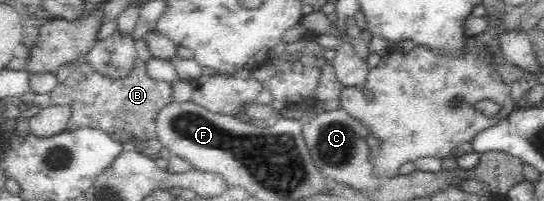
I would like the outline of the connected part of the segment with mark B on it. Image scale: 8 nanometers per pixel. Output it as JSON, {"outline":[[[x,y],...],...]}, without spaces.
{"outline":[[[85,56],[75,61],[61,64],[55,73],[57,85],[45,94],[25,90],[16,101],[29,107],[51,107],[63,105],[70,109],[67,130],[91,127],[111,134],[119,143],[137,143],[154,137],[154,115],[156,111],[172,99],[170,83],[151,79],[146,72],[146,65],[141,59],[133,61],[132,68],[126,76],[113,78],[97,70],[86,61]]]}

